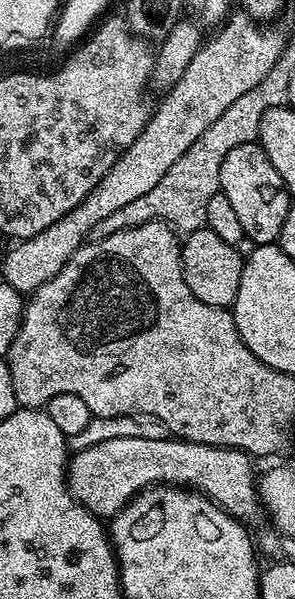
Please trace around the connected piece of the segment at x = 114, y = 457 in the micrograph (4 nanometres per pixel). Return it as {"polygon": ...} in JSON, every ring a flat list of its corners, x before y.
{"polygon":[[122,436,105,440,76,451,70,457,67,467,67,481,71,496,80,506,86,506,91,513,102,520,112,519,135,495,150,486,180,486,203,494,242,524,250,524,263,514,263,498,259,493,259,474,253,471,254,459,244,450,234,450,228,446,208,446,198,442,187,442,184,438,166,436,144,438,143,436]]}

